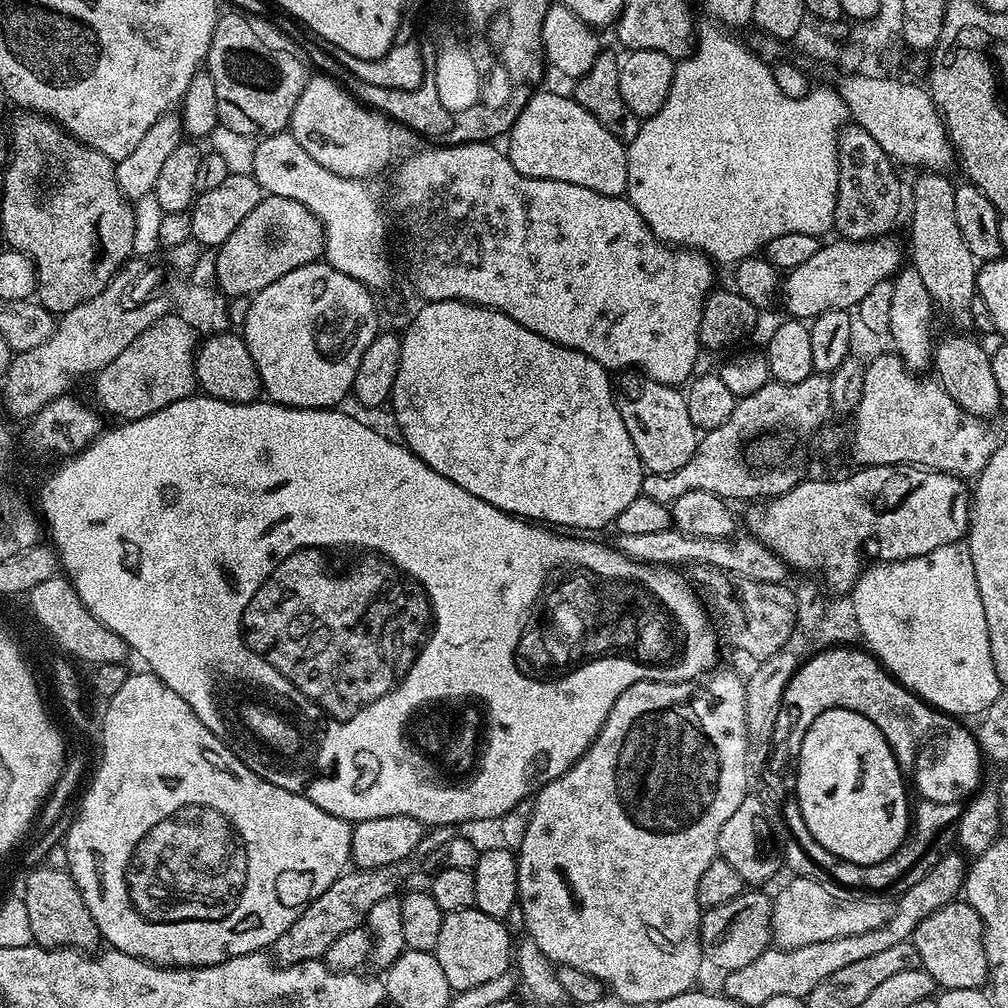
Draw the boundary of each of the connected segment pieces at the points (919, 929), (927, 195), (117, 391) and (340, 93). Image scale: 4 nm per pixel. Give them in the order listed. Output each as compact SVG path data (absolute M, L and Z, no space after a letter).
M957 898L930 914L930 918L924 918L914 930L910 943L916 947L919 967L930 973L941 989L983 989L989 983L984 923L963 899Z
M921 171L920 176L912 184L912 260L911 267L918 270L926 290L930 290L930 298L937 309L940 308L957 324L957 329L972 328L972 300L978 295L976 290L976 273L978 262L970 254L966 242L962 242L962 230L958 230L958 222L954 218L954 194L956 189L947 175Z
M167 314L154 321L149 328L142 330L142 334L138 334L138 338L134 338L134 342L130 342L130 346L126 346L126 350L122 350L122 354L118 354L118 358L114 358L114 362L110 362L95 373L97 400L95 403L105 413L108 411L110 415L117 416L115 418L117 421L127 422L146 418L174 402L182 402L187 396L193 395L198 388L194 355L198 347L196 338L198 338L198 332L177 314Z
M313 75L294 106L290 125L298 146L302 146L318 166L326 166L326 170L351 180L364 180L367 172L392 160L393 125L389 117L371 107L363 108L358 101L344 85L325 75Z

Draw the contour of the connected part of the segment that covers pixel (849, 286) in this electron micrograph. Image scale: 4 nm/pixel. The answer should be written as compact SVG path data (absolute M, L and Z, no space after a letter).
M891 235L875 240L846 240L836 238L833 244L825 243L814 258L802 266L787 269L782 280L782 300L789 317L811 321L831 308L852 310L878 283L891 281L902 267L900 248Z

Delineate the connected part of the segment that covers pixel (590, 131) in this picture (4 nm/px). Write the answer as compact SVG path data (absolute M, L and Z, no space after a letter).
M536 92L520 108L507 133L506 155L514 170L539 180L586 186L603 196L624 196L628 190L628 153L625 141L614 138L571 95Z

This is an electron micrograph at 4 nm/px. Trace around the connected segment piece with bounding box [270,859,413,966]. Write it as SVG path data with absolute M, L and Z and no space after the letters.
M411 859L399 860L390 866L348 870L344 875L335 877L320 893L320 897L301 911L290 930L277 935L270 948L276 963L283 966L321 959L342 934L361 927L367 921L370 910L374 910L374 906L378 906L382 898L395 896L405 887L404 879L411 874L412 863Z

